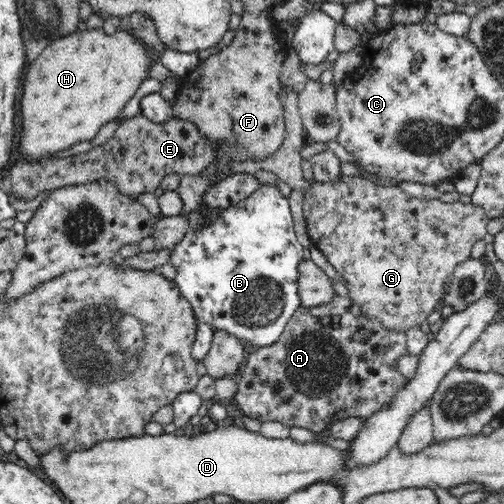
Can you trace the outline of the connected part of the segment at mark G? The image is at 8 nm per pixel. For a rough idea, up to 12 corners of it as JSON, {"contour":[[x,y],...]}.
{"contour":[[314,182],[308,236],[366,319],[406,333],[487,234],[472,202]]}

